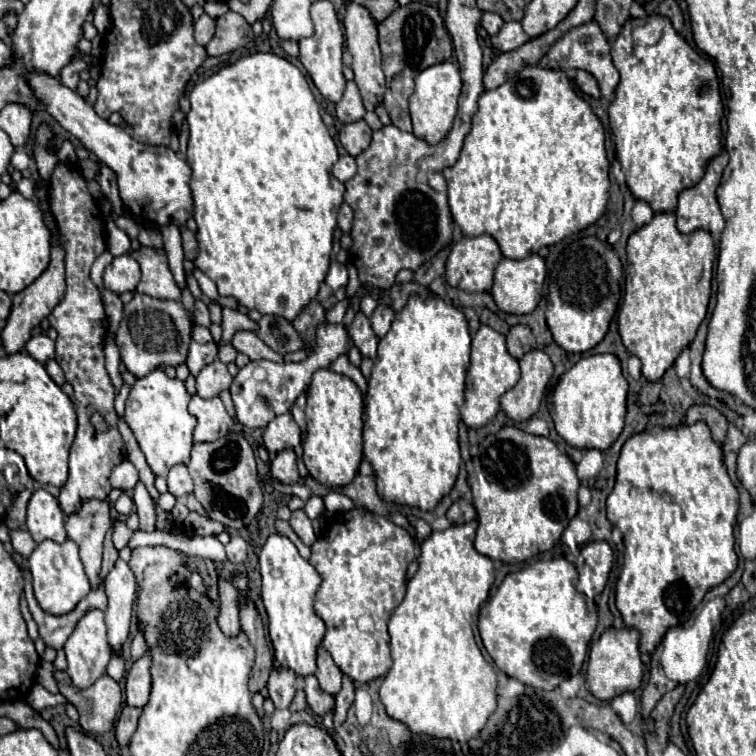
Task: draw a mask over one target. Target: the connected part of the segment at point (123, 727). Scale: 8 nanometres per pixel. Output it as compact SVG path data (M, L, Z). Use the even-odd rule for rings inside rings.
M124 706L122 714L118 718L116 724L116 738L120 742L120 748L124 748L130 742L130 736L134 734L136 726L138 726L138 716L140 716L140 708L132 708L132 706Z

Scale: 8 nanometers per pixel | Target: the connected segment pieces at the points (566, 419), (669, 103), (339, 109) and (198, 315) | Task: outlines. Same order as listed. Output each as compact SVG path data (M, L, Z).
M614 354L582 356L564 372L552 394L550 416L556 432L574 448L610 448L624 428L628 382Z
M652 14L646 18L630 18L612 46L612 62L620 72L616 96L608 108L610 128L616 140L616 158L622 164L626 184L636 200L650 204L654 212L674 212L682 190L698 184L704 168L722 152L720 118L724 112L720 98L720 82L712 60L698 54L676 34L670 20Z
M348 82L342 100L336 104L336 118L342 124L352 124L356 120L362 120L364 114L366 114L366 110L362 104L362 96L358 92L358 86L354 82Z
M198 300L196 304L194 304L194 320L196 322L200 322L202 326L210 326L210 316L208 316L208 308L206 308L206 304L204 304L204 300Z

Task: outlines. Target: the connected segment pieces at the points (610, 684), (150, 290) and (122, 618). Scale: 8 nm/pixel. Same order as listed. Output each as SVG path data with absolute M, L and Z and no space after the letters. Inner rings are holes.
M606 630L598 642L590 646L590 656L588 656L588 670L586 670L586 682L590 692L604 702L610 702L612 698L624 694L624 692L634 692L640 688L642 682L642 660L638 652L638 632L636 630Z
M140 246L138 250L130 250L142 270L142 280L138 284L138 292L164 298L164 300L180 300L180 288L174 282L174 276L168 268L168 258L164 250L156 250L150 246Z
M116 560L114 568L104 578L104 590L108 596L108 606L104 610L106 628L108 628L108 644L114 654L122 654L122 644L128 640L132 604L136 578L124 560Z

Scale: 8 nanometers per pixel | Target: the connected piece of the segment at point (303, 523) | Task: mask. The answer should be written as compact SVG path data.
M296 510L292 512L292 518L290 518L290 526L294 528L294 532L298 534L298 538L306 544L306 546L312 546L316 536L314 536L314 528L312 528L312 522L308 520L308 516L304 514L304 510Z

